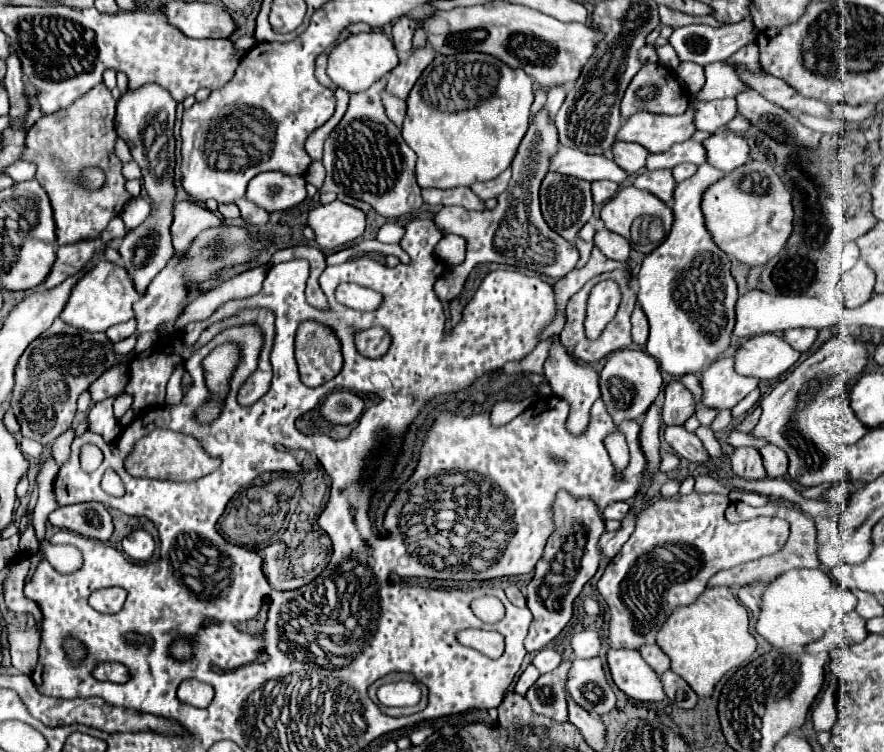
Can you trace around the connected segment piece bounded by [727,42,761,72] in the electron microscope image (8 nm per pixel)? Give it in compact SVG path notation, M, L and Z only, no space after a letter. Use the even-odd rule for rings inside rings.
M750 43L741 48L741 50L735 52L729 60L727 60L731 66L745 66L753 72L761 70L761 64L759 64L759 47L757 43Z

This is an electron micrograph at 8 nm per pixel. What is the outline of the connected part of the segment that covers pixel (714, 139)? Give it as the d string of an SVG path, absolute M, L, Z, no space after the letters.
M729 130L715 132L703 144L707 152L707 164L713 164L713 168L719 168L721 172L731 172L749 160L747 140Z

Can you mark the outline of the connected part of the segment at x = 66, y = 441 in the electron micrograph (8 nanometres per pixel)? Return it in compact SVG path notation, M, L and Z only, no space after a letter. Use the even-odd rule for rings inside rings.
M69 428L67 432L63 432L57 440L53 440L53 442L49 444L51 454L53 454L53 458L57 460L57 464L63 464L63 460L69 458L69 446L71 446L73 438L75 438L75 430Z

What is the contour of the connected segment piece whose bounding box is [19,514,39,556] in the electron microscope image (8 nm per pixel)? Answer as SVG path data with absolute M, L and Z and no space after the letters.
M29 514L29 524L27 524L27 530L21 534L21 540L19 540L19 550L21 554L35 554L39 548L37 544L37 538L35 538L35 530L33 530L33 524L31 524L31 514Z

